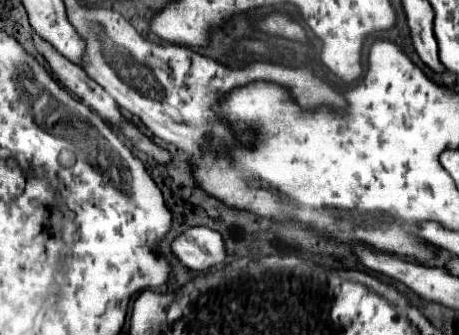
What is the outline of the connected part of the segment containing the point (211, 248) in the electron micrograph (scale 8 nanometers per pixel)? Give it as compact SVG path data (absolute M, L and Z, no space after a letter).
M191 227L173 241L173 253L193 271L207 271L227 257L221 233L209 227Z

